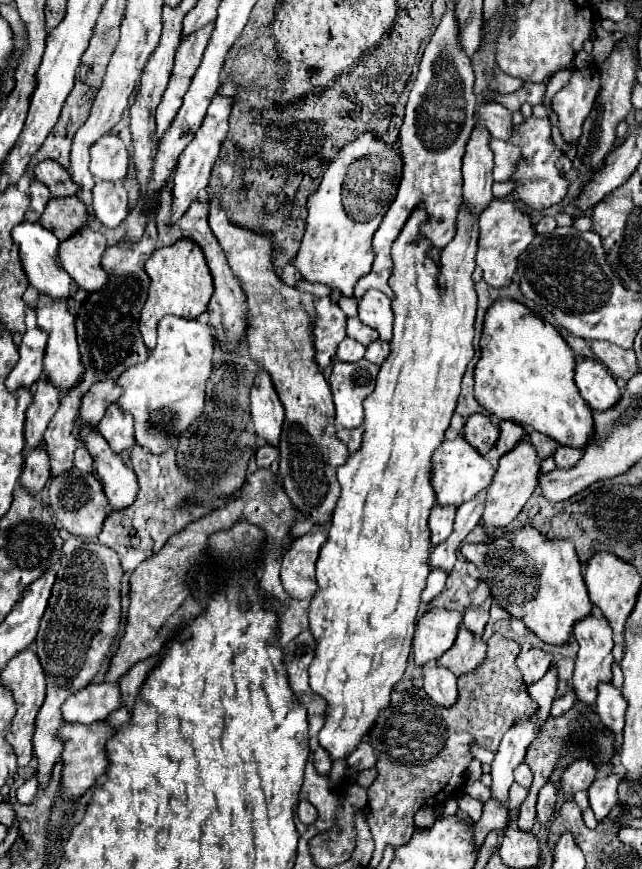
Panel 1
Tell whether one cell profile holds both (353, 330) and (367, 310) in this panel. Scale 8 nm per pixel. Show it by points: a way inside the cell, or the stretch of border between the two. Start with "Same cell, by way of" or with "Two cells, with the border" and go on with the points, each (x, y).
Two cells, with the border (357, 317), (362, 322), (364, 322), (364, 324), (367, 324), (368, 326), (374, 328), (374, 330), (378, 332), (379, 337)

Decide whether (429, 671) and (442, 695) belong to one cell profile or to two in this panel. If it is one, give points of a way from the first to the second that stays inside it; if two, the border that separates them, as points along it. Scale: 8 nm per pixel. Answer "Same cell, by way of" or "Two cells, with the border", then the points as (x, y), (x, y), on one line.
Same cell, by way of (439, 696)

